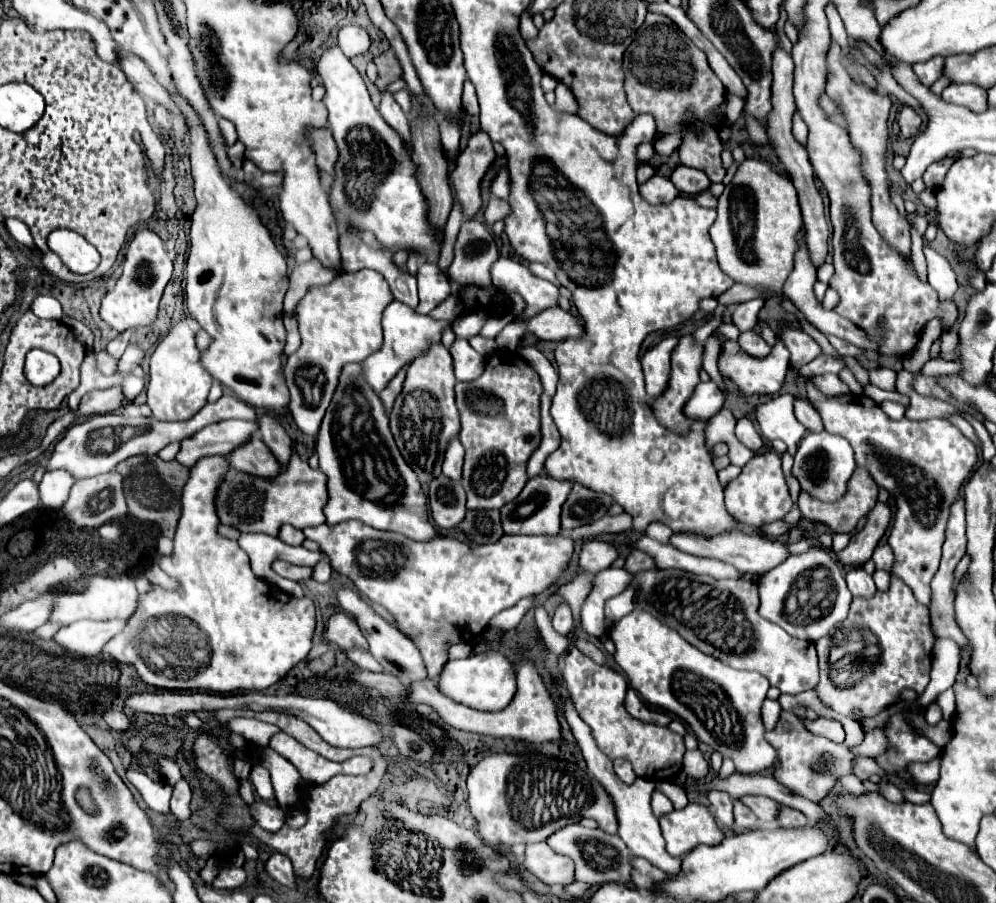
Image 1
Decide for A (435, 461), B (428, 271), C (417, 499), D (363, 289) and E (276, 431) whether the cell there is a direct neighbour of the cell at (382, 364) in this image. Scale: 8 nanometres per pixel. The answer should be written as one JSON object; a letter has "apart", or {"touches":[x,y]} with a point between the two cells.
{"A":{"touches":[422,354]},"B":{"touches":[421,313]},"C":{"touches":[366,379]},"D":{"touches":[382,330]},"E":"apart"}

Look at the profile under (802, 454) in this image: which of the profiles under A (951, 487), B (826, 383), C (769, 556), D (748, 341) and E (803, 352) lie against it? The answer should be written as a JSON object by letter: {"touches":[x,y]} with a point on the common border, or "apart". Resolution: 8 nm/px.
{"A":{"touches":[846,441]},"B":"apart","C":"apart","D":"apart","E":"apart"}

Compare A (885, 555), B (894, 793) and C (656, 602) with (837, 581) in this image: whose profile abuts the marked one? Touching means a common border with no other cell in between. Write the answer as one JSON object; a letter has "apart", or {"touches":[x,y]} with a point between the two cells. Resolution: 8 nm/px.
{"A":"apart","B":"apart","C":{"touches":[775,623]}}

